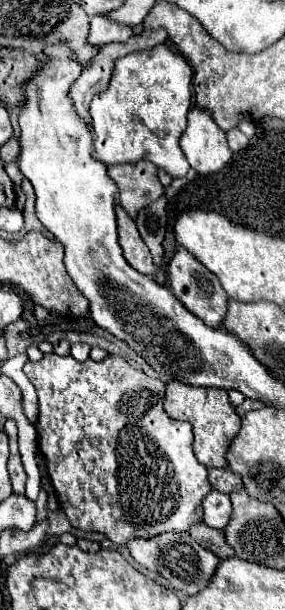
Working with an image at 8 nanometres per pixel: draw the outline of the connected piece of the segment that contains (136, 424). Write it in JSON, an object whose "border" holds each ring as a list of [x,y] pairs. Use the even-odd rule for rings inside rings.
{"border":[[[47,353],[41,361],[31,363],[27,361],[27,365],[23,367],[25,375],[29,377],[29,381],[35,385],[37,389],[37,397],[39,397],[39,421],[37,421],[37,443],[45,455],[47,461],[47,469],[53,481],[53,487],[57,491],[59,503],[63,507],[63,511],[67,513],[67,519],[73,527],[83,529],[83,531],[99,531],[105,533],[113,543],[127,543],[133,537],[155,537],[159,533],[165,531],[189,531],[191,525],[203,521],[203,499],[211,493],[211,483],[209,483],[209,469],[199,465],[193,453],[193,433],[191,433],[191,423],[187,421],[175,421],[171,419],[165,411],[163,411],[163,397],[165,397],[165,385],[159,379],[153,379],[149,375],[145,375],[141,369],[135,369],[131,363],[127,363],[123,357],[119,355],[109,355],[103,361],[75,361],[71,355],[61,357],[57,353]]]}

